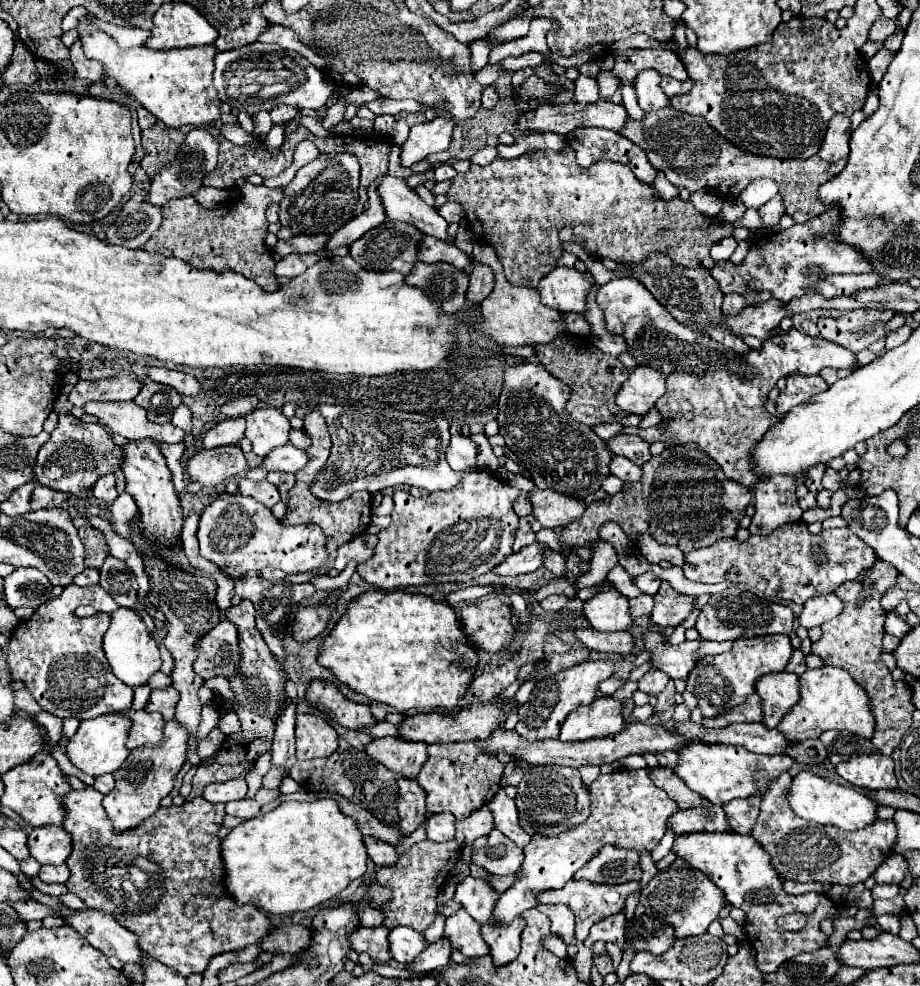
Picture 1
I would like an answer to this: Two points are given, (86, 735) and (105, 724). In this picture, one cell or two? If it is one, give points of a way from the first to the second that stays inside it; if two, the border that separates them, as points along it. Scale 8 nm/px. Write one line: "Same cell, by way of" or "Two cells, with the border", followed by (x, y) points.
Same cell, by way of (95, 734)

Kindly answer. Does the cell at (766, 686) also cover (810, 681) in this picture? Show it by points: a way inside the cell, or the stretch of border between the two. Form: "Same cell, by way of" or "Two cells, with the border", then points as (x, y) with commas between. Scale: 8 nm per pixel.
Two cells, with the border (777, 728), (783, 717), (790, 713), (791, 709), (794, 709), (795, 705), (800, 701), (799, 676)

